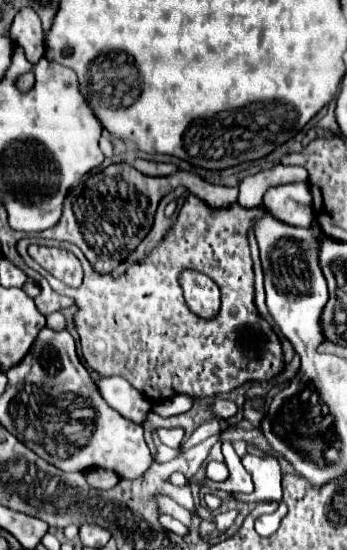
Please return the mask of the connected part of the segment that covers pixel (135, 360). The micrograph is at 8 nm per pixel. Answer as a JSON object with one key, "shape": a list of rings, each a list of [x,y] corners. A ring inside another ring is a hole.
{"shape":[[[189,195],[167,237],[153,249],[153,253],[143,263],[129,267],[129,271],[119,279],[113,279],[111,275],[97,275],[81,253],[81,249],[73,243],[37,239],[39,243],[65,247],[83,265],[83,285],[79,289],[71,289],[69,295],[79,307],[75,315],[75,327],[81,337],[81,353],[85,365],[101,375],[119,375],[127,379],[151,403],[163,403],[179,393],[203,401],[219,393],[229,393],[247,381],[271,381],[273,377],[283,373],[285,361],[281,341],[271,329],[271,325],[259,315],[253,301],[253,261],[247,243],[247,231],[251,231],[253,217],[257,215],[259,211],[247,211],[239,203],[223,211],[211,211],[201,199]],[[185,269],[205,273],[219,285],[221,309],[213,319],[203,319],[189,311],[183,299],[183,289],[179,285],[179,275]]]}

